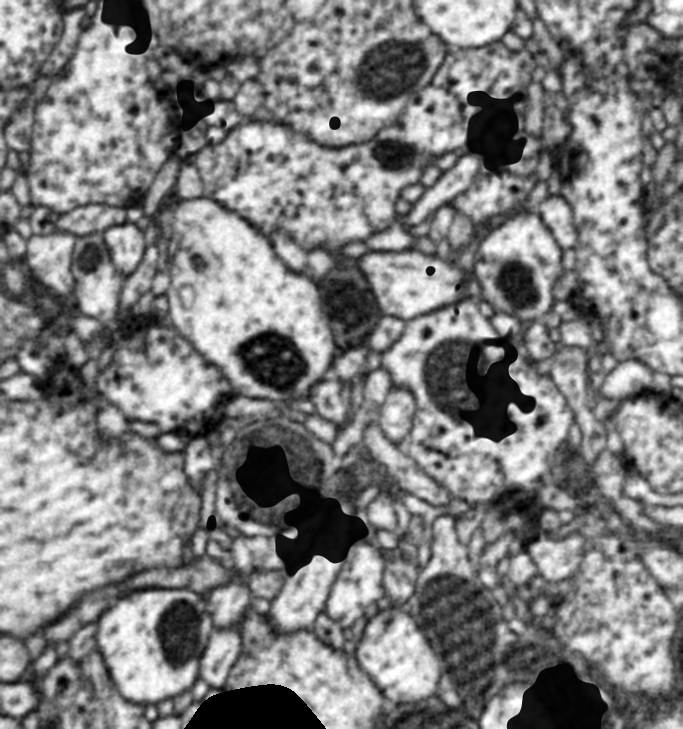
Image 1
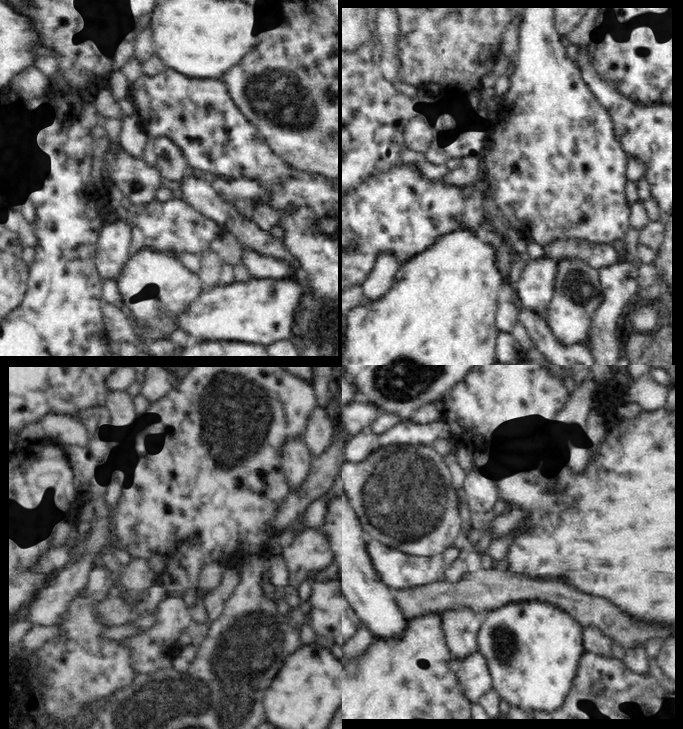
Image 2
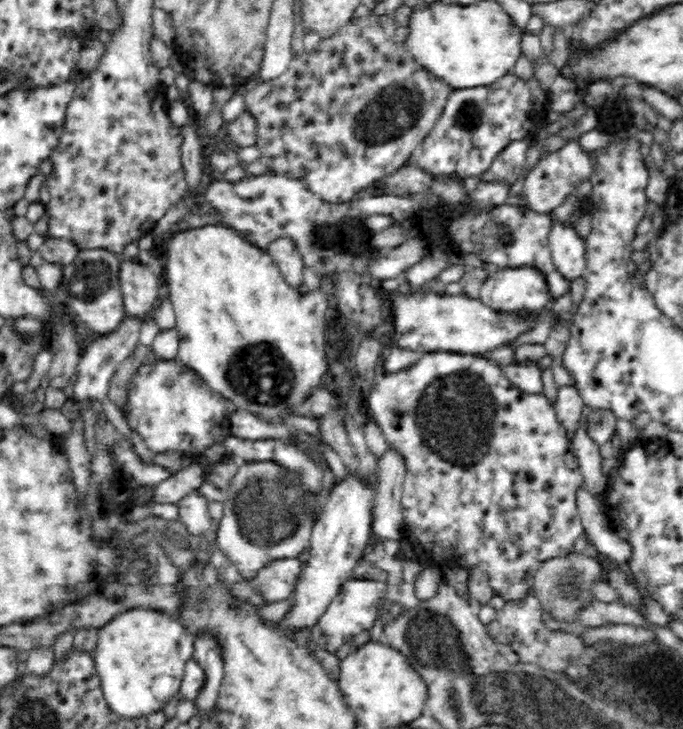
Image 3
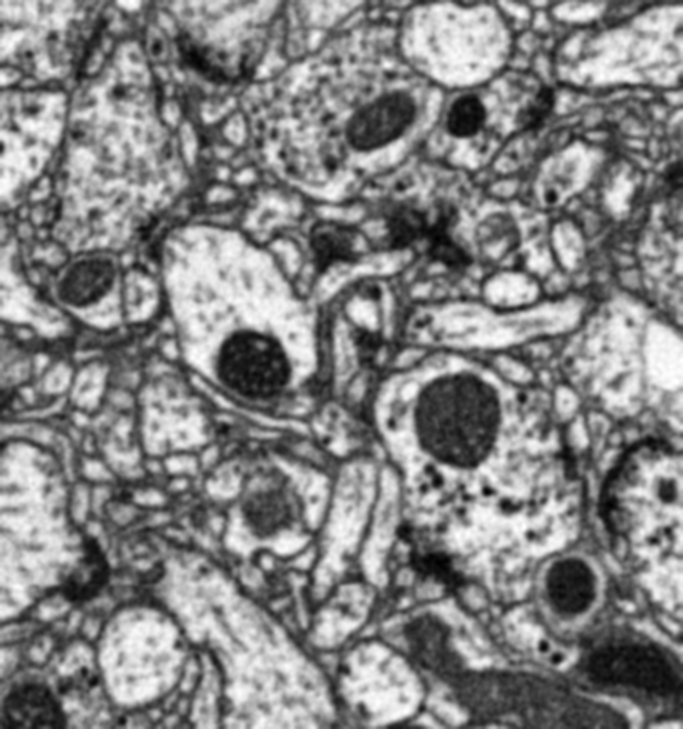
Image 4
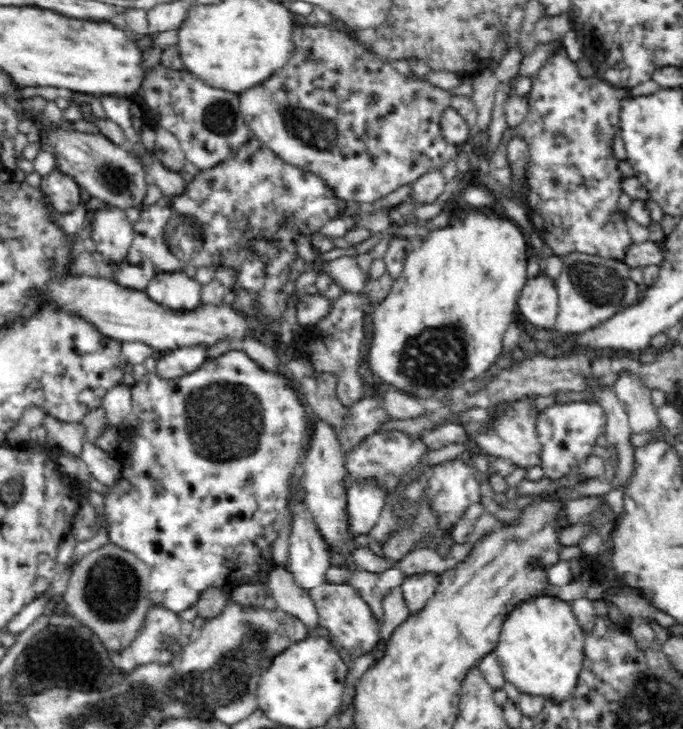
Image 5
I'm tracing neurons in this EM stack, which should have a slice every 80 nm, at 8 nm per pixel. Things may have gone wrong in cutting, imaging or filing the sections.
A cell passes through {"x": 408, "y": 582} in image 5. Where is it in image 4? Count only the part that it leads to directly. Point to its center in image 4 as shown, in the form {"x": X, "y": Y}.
{"x": 268, "y": 518}

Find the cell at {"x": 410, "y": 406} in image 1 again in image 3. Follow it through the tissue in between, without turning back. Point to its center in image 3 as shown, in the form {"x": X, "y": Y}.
{"x": 388, "y": 518}

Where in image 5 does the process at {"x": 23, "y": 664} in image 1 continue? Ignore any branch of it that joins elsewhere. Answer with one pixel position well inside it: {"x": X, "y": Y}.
{"x": 682, "y": 653}

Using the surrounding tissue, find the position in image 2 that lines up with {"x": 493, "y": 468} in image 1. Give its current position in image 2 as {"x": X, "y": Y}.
{"x": 201, "y": 508}

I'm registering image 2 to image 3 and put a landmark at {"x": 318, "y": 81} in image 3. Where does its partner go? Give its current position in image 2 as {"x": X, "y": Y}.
{"x": 353, "y": 88}

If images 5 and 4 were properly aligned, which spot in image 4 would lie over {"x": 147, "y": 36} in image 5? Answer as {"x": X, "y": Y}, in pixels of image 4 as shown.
{"x": 535, "y": 36}

